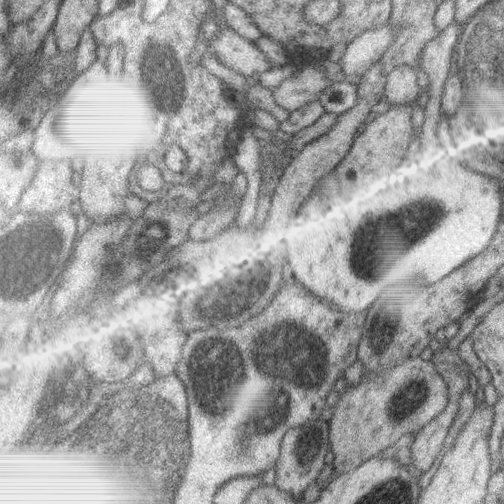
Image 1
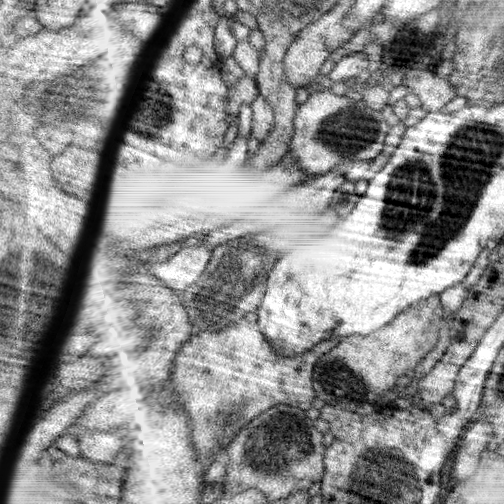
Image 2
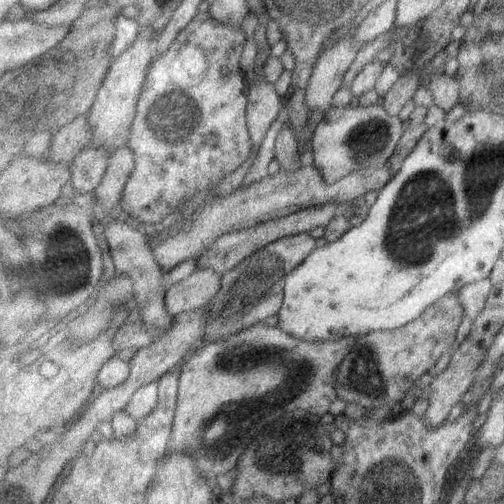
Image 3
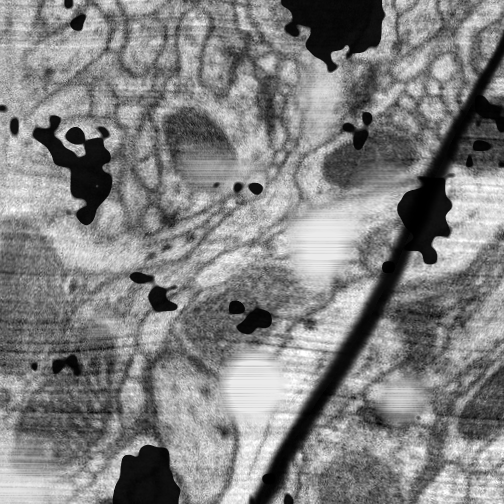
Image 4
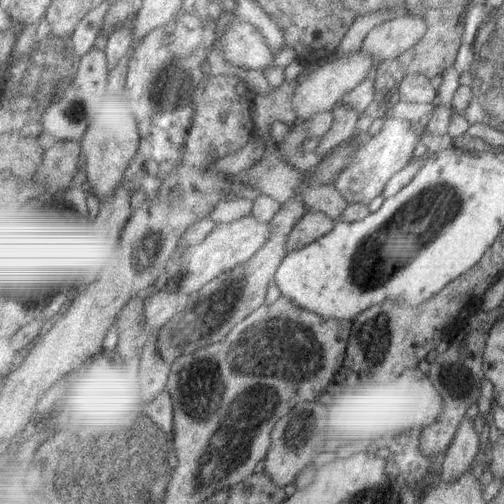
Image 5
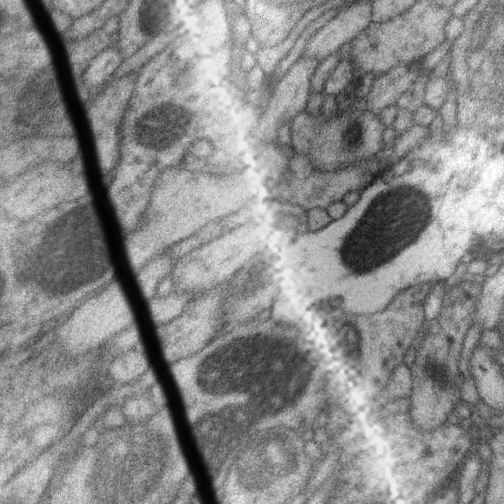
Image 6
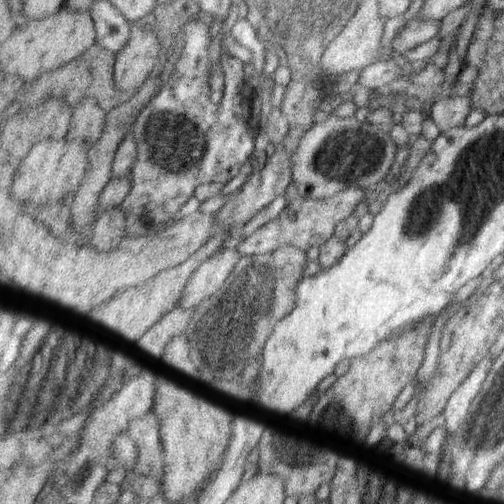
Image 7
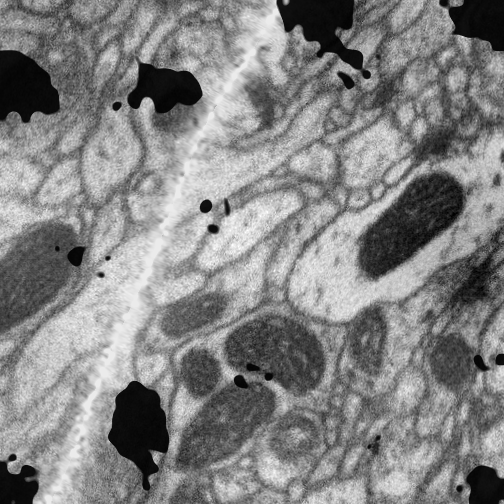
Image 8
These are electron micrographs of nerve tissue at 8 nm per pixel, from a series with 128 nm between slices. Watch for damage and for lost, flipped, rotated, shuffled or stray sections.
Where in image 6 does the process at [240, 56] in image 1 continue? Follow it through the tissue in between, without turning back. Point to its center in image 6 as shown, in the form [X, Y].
[211, 19]

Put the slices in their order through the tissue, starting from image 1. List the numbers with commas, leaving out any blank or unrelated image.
1, 5, 8, 6, 3, 2, 7, 4

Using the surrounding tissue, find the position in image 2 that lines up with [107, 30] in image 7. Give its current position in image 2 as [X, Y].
[125, 20]

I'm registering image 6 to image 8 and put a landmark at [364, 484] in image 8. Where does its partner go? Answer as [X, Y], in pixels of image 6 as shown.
[359, 497]

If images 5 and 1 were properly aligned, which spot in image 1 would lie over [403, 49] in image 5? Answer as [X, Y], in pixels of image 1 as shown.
[392, 48]

